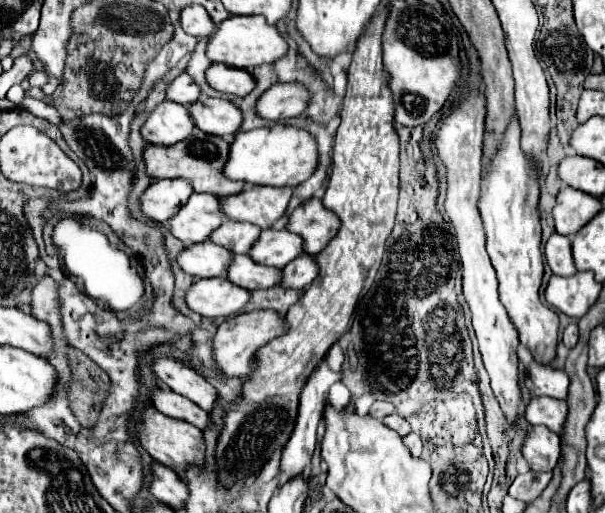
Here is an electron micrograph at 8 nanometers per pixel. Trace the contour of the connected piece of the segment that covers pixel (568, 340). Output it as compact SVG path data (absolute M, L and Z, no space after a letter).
M570 323L570 325L564 329L564 333L562 333L562 343L564 343L568 349L572 349L572 347L578 343L578 325L576 325L576 323Z

